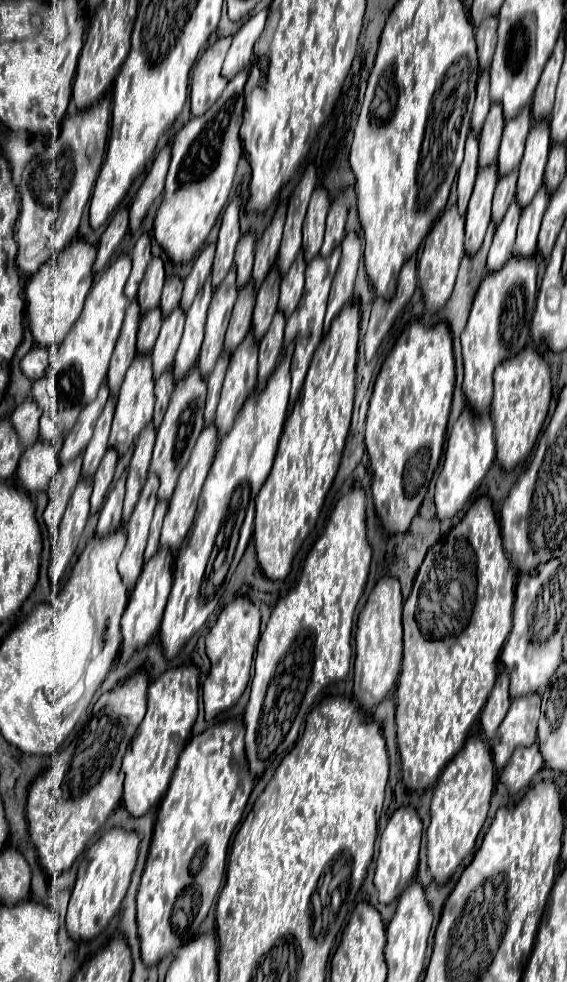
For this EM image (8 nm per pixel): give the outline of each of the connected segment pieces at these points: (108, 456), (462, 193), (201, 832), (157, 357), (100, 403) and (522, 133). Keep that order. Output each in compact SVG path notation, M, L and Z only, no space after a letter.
M109 448L93 476L93 496L91 496L91 510L97 512L99 506L103 504L103 498L107 494L107 488L113 480L113 472L115 472L115 464L117 464L117 452L115 448Z
M467 136L465 142L465 158L463 164L459 168L457 174L457 194L459 194L459 214L465 216L467 210L467 202L473 190L473 182L475 182L475 174L477 174L477 136Z
M227 720L227 722L221 722L221 724L215 724L211 728L207 728L205 732L193 736L187 746L183 748L179 760L177 760L177 768L173 772L173 778L171 778L171 784L169 784L169 790L165 794L165 798L161 800L159 804L159 810L157 810L157 822L155 822L155 832L153 832L153 840L151 840L151 848L149 848L149 858L147 858L147 864L145 864L145 872L143 872L143 878L141 878L141 886L139 886L139 892L137 892L137 924L139 924L139 938L141 938L141 960L145 966L155 966L163 956L171 954L173 950L177 950L179 946L183 946L185 942L189 942L191 938L195 938L199 934L199 926L201 922L205 920L219 888L221 888L221 882L223 882L223 876L225 876L225 858L227 858L227 848L229 848L229 840L243 816L243 810L245 810L245 804L247 804L247 798L253 790L253 782L255 782L255 776L251 776L249 768L247 768L247 762L245 762L245 744L243 744L243 736L245 736L245 726L241 720Z
M177 306L169 316L163 318L159 338L155 342L155 348L151 350L155 378L159 378L161 372L173 364L173 358L183 334L183 322L185 322L185 312L181 306Z
M103 382L99 392L97 392L97 398L83 408L83 412L79 414L79 420L75 422L75 428L67 434L67 438L63 442L63 448L61 448L61 454L59 454L63 464L73 460L79 452L85 450L87 442L91 440L93 426L95 426L105 402L107 402L107 396L109 396L109 388L107 388L107 382Z
M529 104L527 108L523 108L523 112L519 112L519 116L515 116L515 120L505 122L503 140L501 140L499 158L497 158L499 176L505 176L507 172L519 166L529 126L531 126L531 106Z

